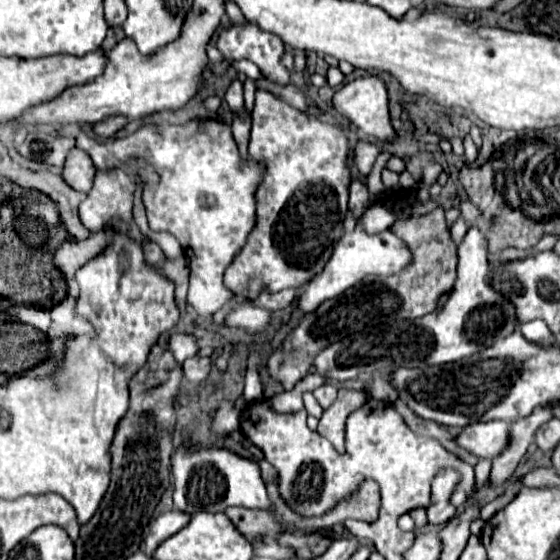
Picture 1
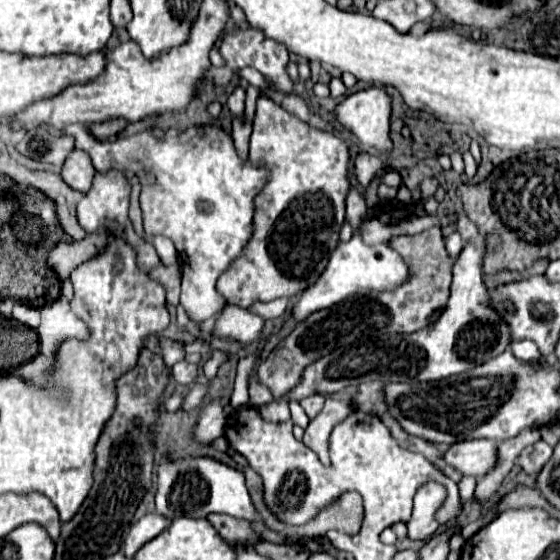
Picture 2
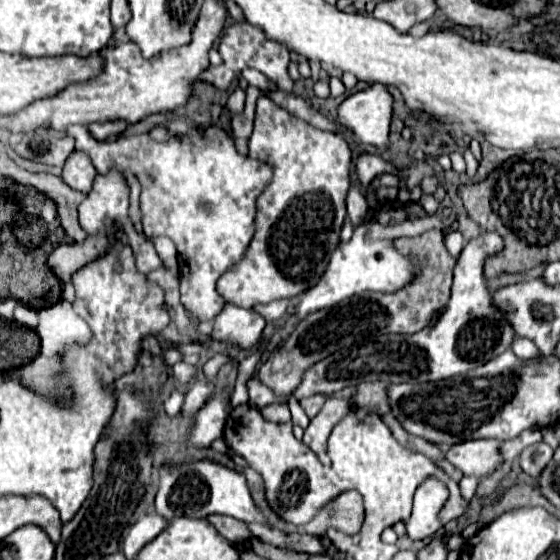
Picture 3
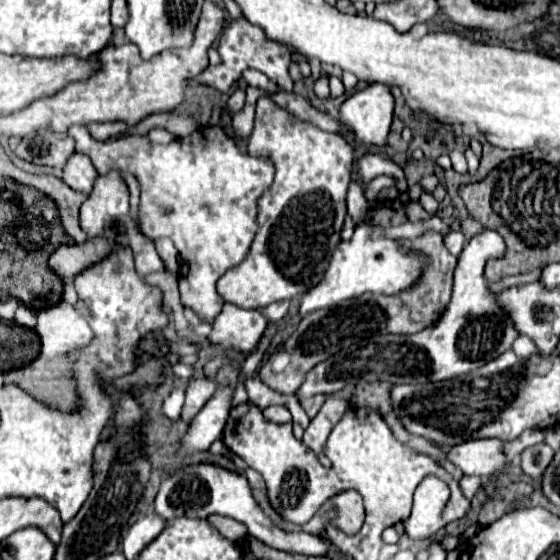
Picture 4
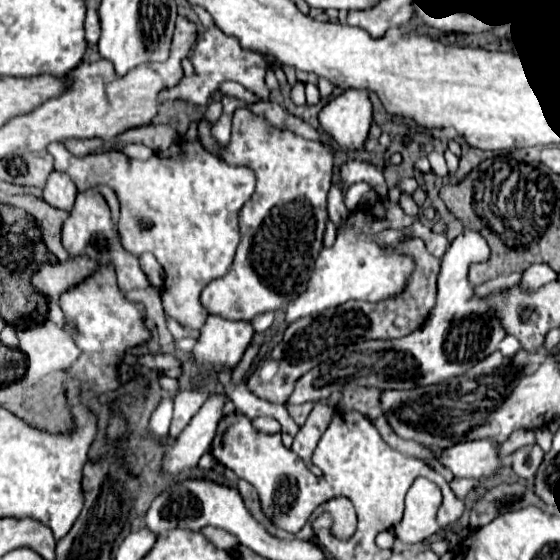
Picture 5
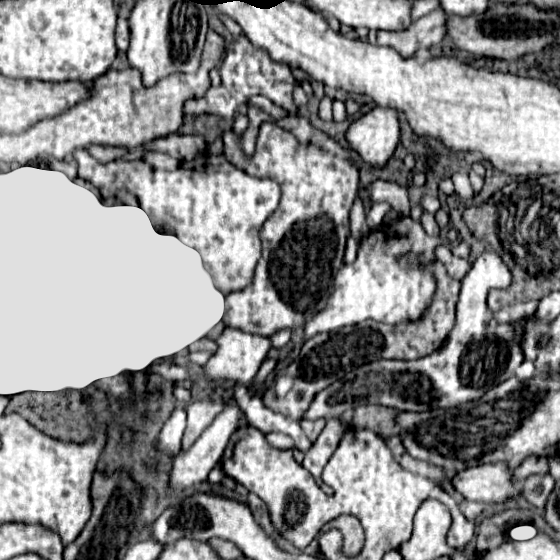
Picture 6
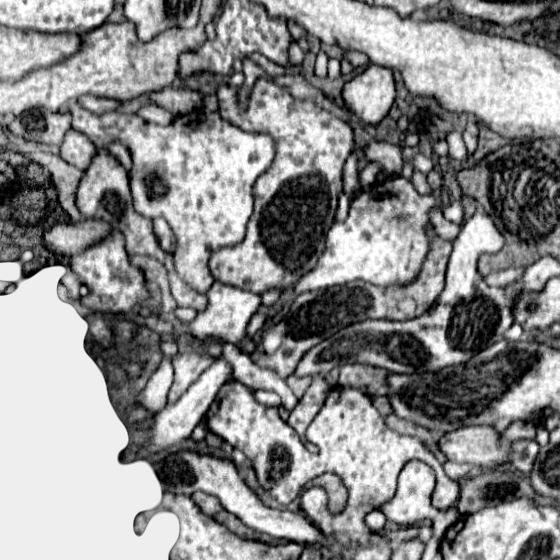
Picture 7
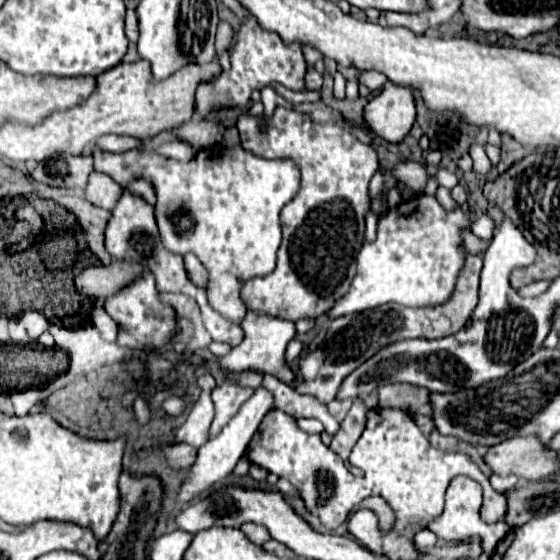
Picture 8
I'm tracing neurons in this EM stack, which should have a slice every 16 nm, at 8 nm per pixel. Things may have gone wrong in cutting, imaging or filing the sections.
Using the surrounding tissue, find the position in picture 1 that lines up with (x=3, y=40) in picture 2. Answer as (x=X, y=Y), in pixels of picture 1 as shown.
(x=0, y=45)

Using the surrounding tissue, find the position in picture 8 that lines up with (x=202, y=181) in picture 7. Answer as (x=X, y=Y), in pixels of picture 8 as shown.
(x=228, y=213)

